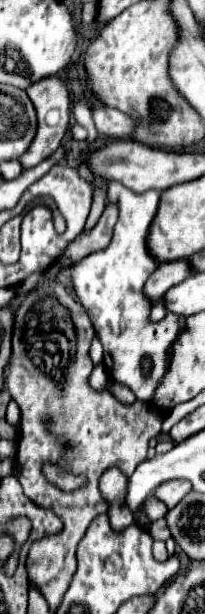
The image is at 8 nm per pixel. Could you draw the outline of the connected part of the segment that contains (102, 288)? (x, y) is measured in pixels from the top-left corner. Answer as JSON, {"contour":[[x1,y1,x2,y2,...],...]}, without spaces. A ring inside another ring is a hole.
{"contour":[[111,182,107,202,117,202,119,206,119,222,113,228,113,240,107,248,85,256,81,262,71,266,73,290,91,318,99,342,103,344,103,364,109,372,109,378,131,388,133,394,143,402,153,396,157,382,161,382,161,374,165,374,165,346,177,338,177,328,181,326,179,320,161,320,157,324,147,320,151,312,151,300,143,296,143,284,159,264,145,246,145,234,149,232,149,222,153,220,159,198,161,194,157,190,135,194,119,182],[143,358,151,360,151,372,147,376,141,368]]}

